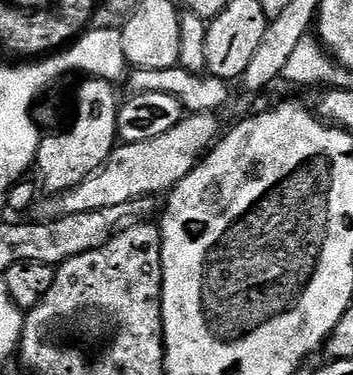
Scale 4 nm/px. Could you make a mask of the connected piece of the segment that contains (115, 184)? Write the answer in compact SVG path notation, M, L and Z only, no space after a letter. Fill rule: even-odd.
M194 112L167 130L167 134L159 134L159 138L134 144L118 143L105 165L79 182L79 186L38 199L31 209L32 219L58 220L67 214L87 214L91 210L107 210L111 206L132 204L140 201L140 196L168 193L177 187L179 181L187 178L187 174L191 174L195 165L200 164L205 153L213 147L219 136L217 119L211 112Z

